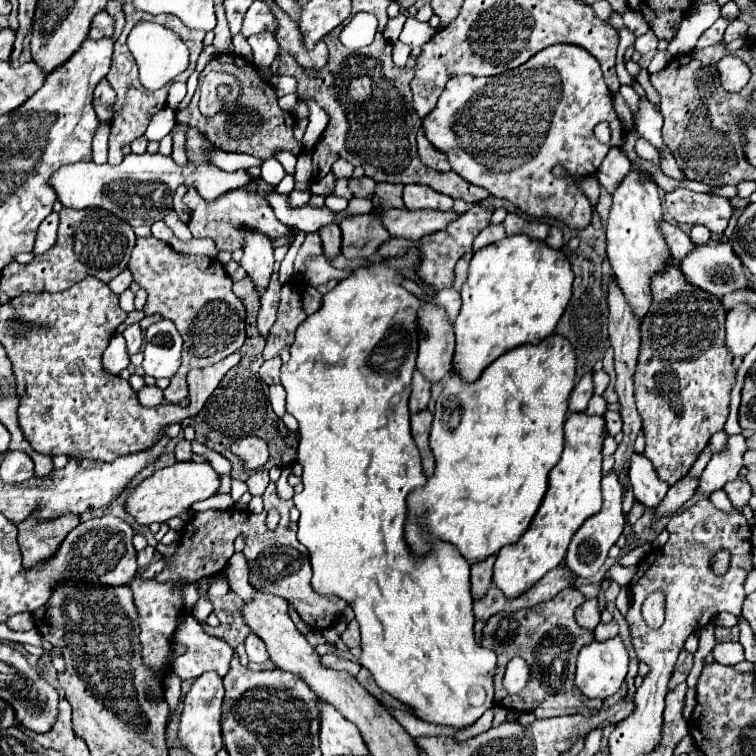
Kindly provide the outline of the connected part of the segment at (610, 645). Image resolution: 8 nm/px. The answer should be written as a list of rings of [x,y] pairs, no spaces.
[[[619,636],[605,642],[591,642],[577,656],[575,684],[587,698],[613,696],[627,676],[627,650]]]

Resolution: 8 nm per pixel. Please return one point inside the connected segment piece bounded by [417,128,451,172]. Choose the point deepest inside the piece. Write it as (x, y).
(433, 158)

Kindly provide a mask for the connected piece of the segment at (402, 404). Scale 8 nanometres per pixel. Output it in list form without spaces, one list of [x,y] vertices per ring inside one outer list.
[[[409,248],[403,256],[399,258],[385,258],[379,262],[373,262],[369,266],[357,268],[353,270],[347,278],[343,278],[333,290],[329,290],[323,296],[321,308],[307,316],[297,332],[295,332],[295,342],[291,346],[291,360],[287,362],[287,366],[283,364],[281,368],[281,386],[287,392],[287,412],[291,416],[295,416],[295,420],[299,422],[299,450],[297,450],[297,462],[303,466],[303,486],[305,490],[301,494],[293,496],[295,506],[301,512],[299,518],[299,532],[297,538],[301,544],[307,546],[309,550],[309,558],[311,558],[311,568],[313,568],[313,578],[311,578],[311,586],[315,588],[315,592],[319,594],[333,594],[343,598],[355,612],[355,618],[361,626],[361,648],[363,654],[359,658],[361,666],[365,666],[377,686],[385,692],[389,692],[393,698],[401,700],[403,704],[411,706],[415,710],[415,714],[419,714],[419,718],[427,720],[427,722],[435,722],[435,724],[447,724],[447,726],[455,726],[455,728],[463,728],[463,726],[471,726],[485,710],[493,708],[493,678],[491,674],[495,672],[497,666],[497,658],[493,650],[485,650],[481,646],[477,646],[475,636],[473,636],[473,598],[469,592],[469,562],[461,556],[461,552],[451,544],[451,542],[443,542],[437,540],[429,544],[429,550],[425,554],[415,554],[409,544],[405,542],[405,520],[409,516],[407,510],[407,496],[417,490],[419,486],[427,484],[427,478],[421,470],[421,456],[417,450],[417,444],[411,436],[411,424],[409,424],[409,396],[411,396],[411,378],[415,372],[415,360],[417,360],[417,346],[419,346],[419,332],[417,332],[417,312],[423,306],[421,300],[411,294],[409,290],[405,290],[401,286],[401,282],[405,282],[405,276],[401,272],[401,268],[407,268],[409,272],[415,272],[417,266],[421,264],[421,250],[419,248]]]

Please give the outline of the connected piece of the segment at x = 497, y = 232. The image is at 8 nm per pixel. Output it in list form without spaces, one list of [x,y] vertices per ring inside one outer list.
[[[491,224],[491,226],[487,226],[487,228],[475,238],[473,250],[479,250],[479,248],[483,248],[483,246],[487,246],[487,244],[493,244],[493,242],[499,242],[499,240],[503,240],[505,236],[507,236],[507,234],[505,234],[503,224]]]

